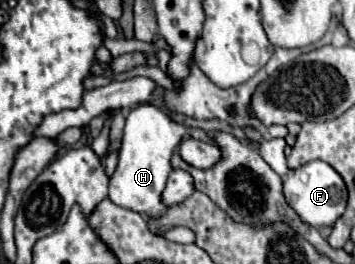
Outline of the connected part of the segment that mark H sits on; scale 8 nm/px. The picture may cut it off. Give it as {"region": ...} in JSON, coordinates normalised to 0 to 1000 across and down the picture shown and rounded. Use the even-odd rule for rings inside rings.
{"region":[[[392,390],[369,405],[352,451],[346,527],[335,564],[335,617],[307,693],[307,754],[335,784],[386,799],[397,814],[420,814],[420,822],[465,814],[476,799],[476,777],[459,769],[454,739],[470,693],[470,663],[487,640],[482,587],[504,557],[515,519],[594,534],[583,527],[583,511],[572,511],[572,489],[527,481],[487,458],[482,436],[470,436],[459,413],[448,413],[431,390]]]}

